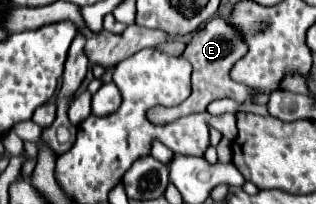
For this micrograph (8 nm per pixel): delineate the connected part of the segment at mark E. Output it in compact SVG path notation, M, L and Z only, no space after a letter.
M212 18L210 22L206 22L202 28L198 28L192 38L188 40L186 44L186 50L184 50L184 58L190 60L194 72L192 72L192 94L176 108L152 108L148 112L148 118L154 122L154 124L166 124L166 122L172 122L174 118L182 118L182 116L188 116L188 114L198 114L198 112L206 112L206 106L212 102L212 100L218 100L218 98L232 98L236 102L250 102L256 94L256 90L250 90L250 86L242 86L240 82L234 82L230 78L230 70L234 66L234 62L238 62L248 50L248 44L246 44L246 38L240 30L234 30L234 26L228 22L228 18Z

